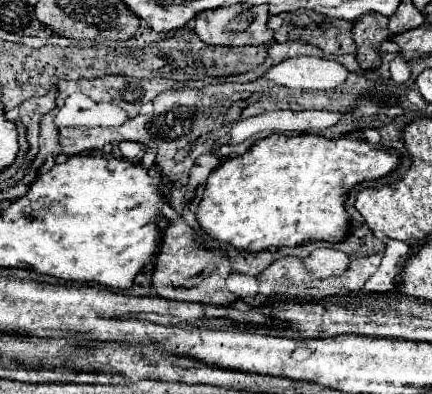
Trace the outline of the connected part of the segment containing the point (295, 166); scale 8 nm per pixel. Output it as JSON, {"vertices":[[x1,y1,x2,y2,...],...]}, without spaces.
{"vertices":[[270,135,260,139,244,155,224,159,222,165,210,173,196,209,196,221,208,239,232,245,236,251,244,253,258,253,270,247,278,249,284,245,294,247,310,239,340,241,348,233,350,223,350,215,344,211,346,193,356,183,376,181,388,175,398,163,400,157,394,149,382,149,350,137,326,139,320,135]]}

